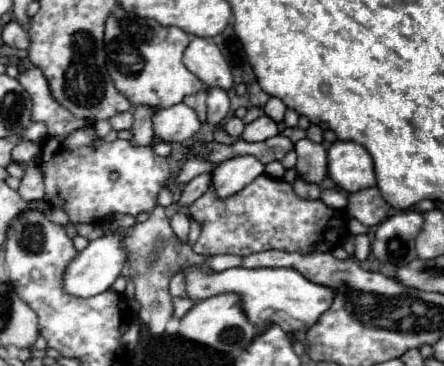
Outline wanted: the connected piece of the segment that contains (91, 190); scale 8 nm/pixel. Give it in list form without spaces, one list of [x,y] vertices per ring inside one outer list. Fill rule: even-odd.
[[[34,65],[18,77],[22,87],[30,93],[32,113],[36,121],[48,125],[50,143],[58,143],[58,149],[44,149],[40,169],[46,183],[46,201],[54,207],[60,207],[68,213],[70,221],[76,223],[100,223],[110,213],[152,213],[160,189],[170,179],[170,167],[166,157],[158,157],[150,147],[132,147],[128,141],[102,143],[94,137],[94,121],[76,119],[70,111],[58,105],[48,91],[48,83],[42,71]],[[116,171],[118,179],[110,179],[110,173]]]

